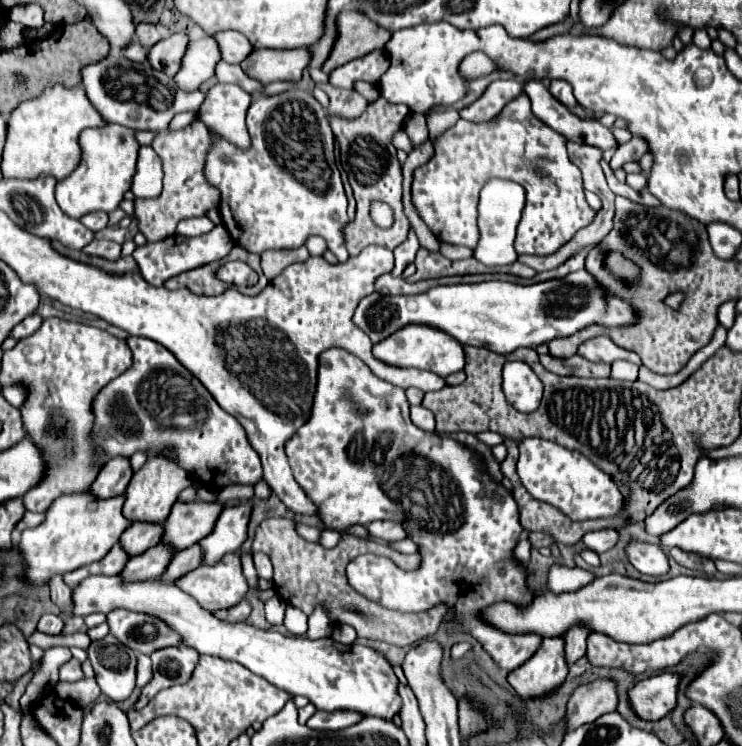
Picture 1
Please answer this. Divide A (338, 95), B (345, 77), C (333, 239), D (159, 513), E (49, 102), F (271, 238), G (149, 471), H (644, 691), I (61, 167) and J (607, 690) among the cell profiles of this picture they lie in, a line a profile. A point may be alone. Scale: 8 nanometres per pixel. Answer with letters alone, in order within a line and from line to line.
A
B
C F
D G
E I
H
J

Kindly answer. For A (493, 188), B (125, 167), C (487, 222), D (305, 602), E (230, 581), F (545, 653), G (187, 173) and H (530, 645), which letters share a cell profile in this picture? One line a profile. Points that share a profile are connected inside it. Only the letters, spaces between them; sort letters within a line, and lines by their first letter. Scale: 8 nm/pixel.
A C
B
D
E
F
G
H

